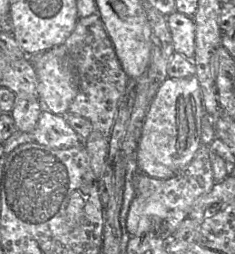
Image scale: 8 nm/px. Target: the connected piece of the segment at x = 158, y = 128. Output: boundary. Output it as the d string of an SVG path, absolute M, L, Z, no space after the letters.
M196 76L166 78L147 111L135 153L138 172L151 178L169 179L183 170L202 146L204 107Z

